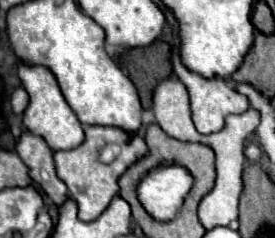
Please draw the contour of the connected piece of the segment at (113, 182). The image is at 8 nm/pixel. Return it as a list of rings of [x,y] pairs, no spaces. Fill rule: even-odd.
[[[86,125],[84,133],[86,133],[86,139],[82,145],[78,145],[76,149],[70,149],[70,151],[56,151],[54,161],[56,161],[58,177],[66,183],[70,197],[78,203],[78,217],[82,221],[94,221],[98,215],[102,215],[102,211],[108,207],[112,197],[118,195],[118,179],[122,177],[122,171],[126,171],[126,167],[130,167],[130,163],[136,163],[138,159],[142,159],[142,155],[146,155],[148,147],[146,147],[146,141],[142,135],[138,135],[138,133],[130,135],[128,131],[118,129],[118,127]],[[112,143],[120,147],[120,155],[112,163],[100,163],[98,161],[100,149],[106,145],[112,145]]]

